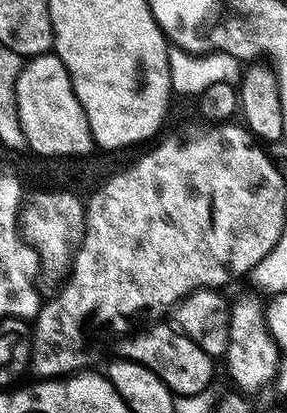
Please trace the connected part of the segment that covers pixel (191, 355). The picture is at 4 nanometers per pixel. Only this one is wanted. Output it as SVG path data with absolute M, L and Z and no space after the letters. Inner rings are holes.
M155 323L122 336L116 342L116 356L120 360L142 363L155 371L155 375L159 375L176 396L186 397L206 392L213 379L214 358L172 324L161 324L165 323Z

